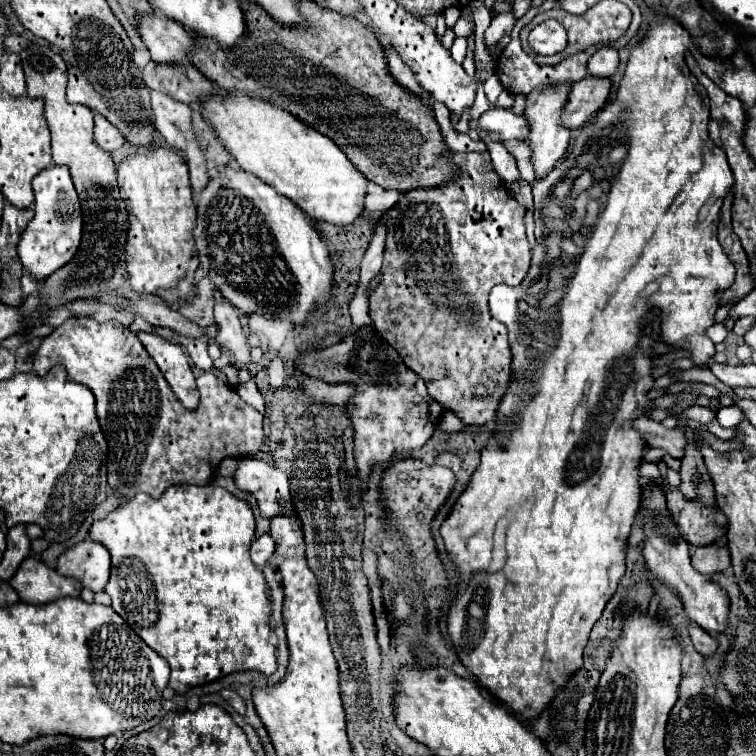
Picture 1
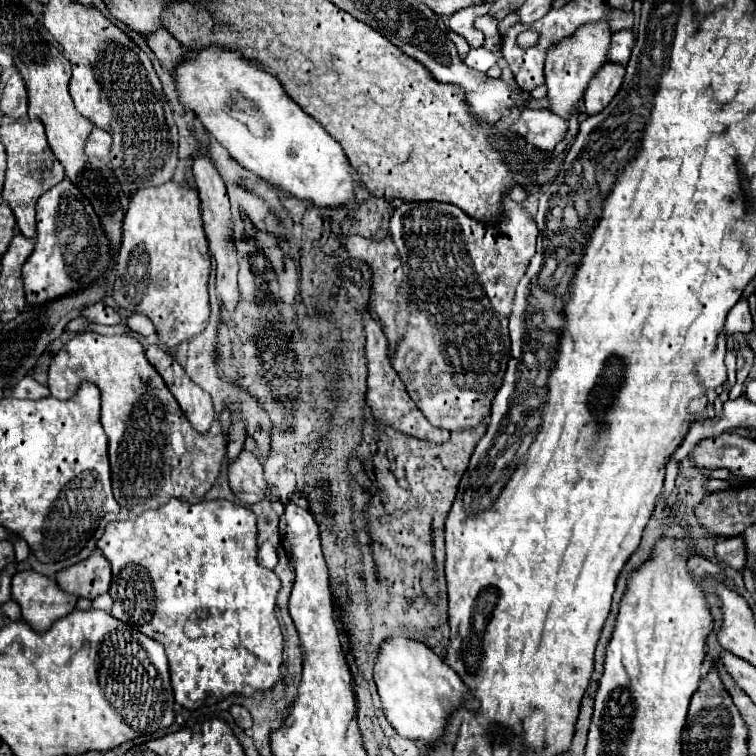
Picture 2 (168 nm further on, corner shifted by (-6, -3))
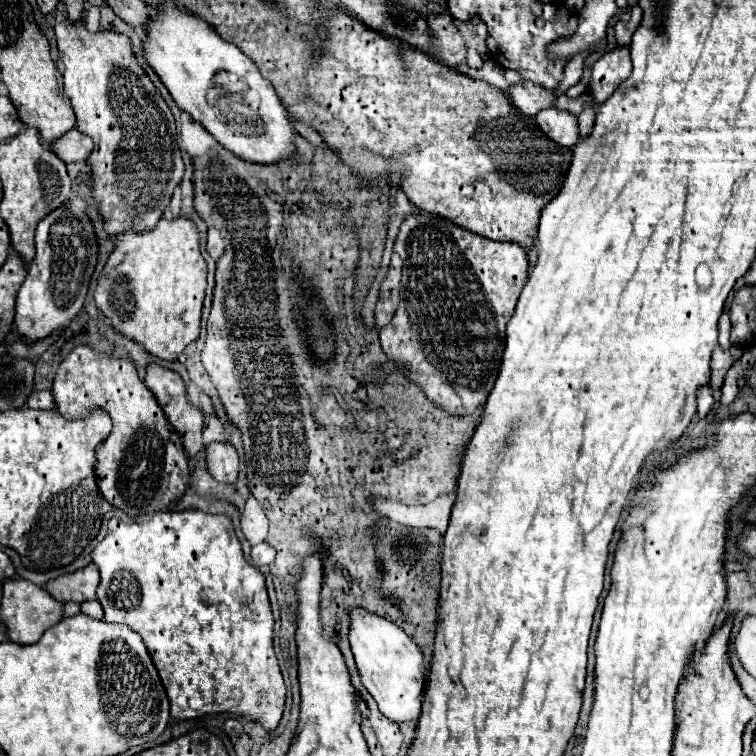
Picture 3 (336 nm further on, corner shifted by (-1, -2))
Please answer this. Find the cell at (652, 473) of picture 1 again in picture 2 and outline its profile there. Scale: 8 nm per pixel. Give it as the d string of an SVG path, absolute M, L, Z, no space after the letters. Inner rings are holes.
M701 555L691 558L688 565L693 575L697 577L704 575L715 575L722 572L722 567L719 563L714 564Z

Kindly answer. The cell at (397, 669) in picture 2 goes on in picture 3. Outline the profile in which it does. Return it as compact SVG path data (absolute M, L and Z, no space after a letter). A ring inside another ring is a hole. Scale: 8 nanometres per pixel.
M351 608L349 616L351 616L349 642L363 686L375 698L383 716L397 724L417 722L421 716L421 700L427 680L427 666L423 662L421 648L397 624L377 614Z

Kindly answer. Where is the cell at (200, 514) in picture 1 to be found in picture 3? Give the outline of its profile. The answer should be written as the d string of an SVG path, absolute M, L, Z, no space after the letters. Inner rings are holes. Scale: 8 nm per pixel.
M191 508L191 510L183 510L183 512L157 512L149 520L133 522L133 524L125 524L117 518L111 518L107 536L95 546L91 556L93 556L93 562L97 564L99 572L101 572L101 584L97 588L97 598L105 610L105 620L129 624L133 630L137 630L141 634L141 638L145 640L147 650L149 650L149 654L151 654L151 658L159 670L159 676L163 680L167 696L171 700L171 718L189 720L189 718L197 718L197 716L213 714L213 712L229 712L229 714L243 712L243 714L251 714L255 720L259 720L269 730L273 730L279 724L281 714L283 714L283 706L285 706L287 690L285 690L283 676L281 676L277 656L273 650L273 624L275 622L273 622L271 604L267 598L265 576L245 560L243 550L241 550L241 542L235 536L233 522L229 516L209 514L209 512Z

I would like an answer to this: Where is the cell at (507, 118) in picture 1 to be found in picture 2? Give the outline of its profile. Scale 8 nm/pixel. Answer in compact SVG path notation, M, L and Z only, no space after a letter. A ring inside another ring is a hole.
M524 109L512 127L516 133L526 137L528 143L544 151L552 151L568 133L568 121L562 121L562 117L548 109Z

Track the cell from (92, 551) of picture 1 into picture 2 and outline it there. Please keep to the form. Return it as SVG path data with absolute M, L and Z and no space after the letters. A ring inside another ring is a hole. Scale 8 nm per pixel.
M94 551L86 561L72 565L70 569L64 569L56 575L56 583L62 591L86 599L104 595L110 589L110 579L110 563L106 557L102 557L100 551Z

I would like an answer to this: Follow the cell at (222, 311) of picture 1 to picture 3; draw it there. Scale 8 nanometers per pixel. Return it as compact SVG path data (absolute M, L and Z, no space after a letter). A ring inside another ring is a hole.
M211 230L207 236L207 252L211 258L221 258L225 252L225 240L217 230Z

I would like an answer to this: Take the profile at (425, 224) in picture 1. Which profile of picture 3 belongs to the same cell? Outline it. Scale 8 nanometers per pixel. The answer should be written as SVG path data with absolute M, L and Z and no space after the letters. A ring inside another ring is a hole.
M423 212L403 220L393 252L401 258L397 304L379 300L375 306L383 352L439 410L453 416L473 414L487 400L501 366L505 324L527 280L527 250L517 242L487 240Z

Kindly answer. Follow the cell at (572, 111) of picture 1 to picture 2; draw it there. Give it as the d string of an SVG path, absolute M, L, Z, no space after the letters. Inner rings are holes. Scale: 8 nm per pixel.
M610 61L602 65L602 69L598 69L594 81L590 81L584 93L584 109L588 115L600 113L614 99L614 95L618 93L624 81L624 75L626 75L626 67L612 65Z

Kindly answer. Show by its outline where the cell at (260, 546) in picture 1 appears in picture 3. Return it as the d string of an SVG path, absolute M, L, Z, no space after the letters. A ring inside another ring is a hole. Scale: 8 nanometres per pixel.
M261 542L261 544L253 546L253 550L251 550L251 558L253 558L253 564L255 564L257 568L261 568L261 566L269 566L269 564L275 560L275 548L269 546L267 542Z

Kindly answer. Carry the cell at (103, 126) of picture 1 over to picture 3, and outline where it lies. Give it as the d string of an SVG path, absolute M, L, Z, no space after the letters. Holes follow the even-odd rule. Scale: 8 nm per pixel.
M71 130L65 138L61 138L51 150L63 160L63 162L85 162L89 154L93 152L93 140L79 130Z

